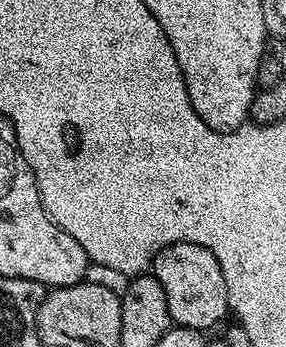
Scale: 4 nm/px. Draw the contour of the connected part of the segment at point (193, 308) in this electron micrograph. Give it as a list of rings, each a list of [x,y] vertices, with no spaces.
[[[191,242],[168,244],[158,256],[153,257],[151,272],[167,294],[169,316],[174,325],[206,330],[215,327],[224,318],[225,312],[227,316],[230,311],[221,263],[215,254],[211,254],[211,250],[203,246]]]

